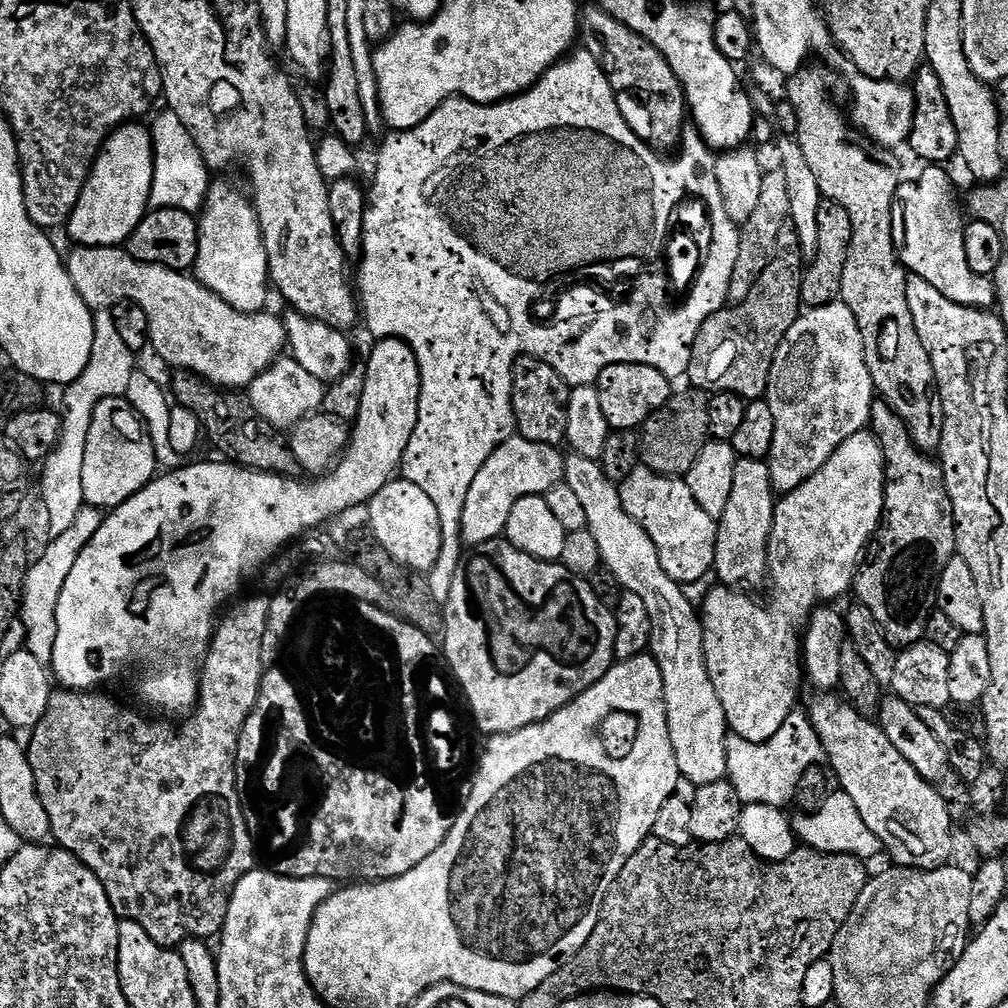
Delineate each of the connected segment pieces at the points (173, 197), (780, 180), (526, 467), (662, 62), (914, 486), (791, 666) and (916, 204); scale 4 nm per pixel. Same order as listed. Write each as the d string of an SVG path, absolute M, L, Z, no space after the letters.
M171 110L164 113L150 124L152 134L152 149L154 150L154 182L152 183L153 209L177 208L183 212L199 213L203 209L210 187L210 169L205 164L190 130Z
M779 170L765 171L762 178L762 191L758 197L758 207L754 214L740 228L740 245L738 246L738 262L734 262L734 274L730 274L730 290L728 291L728 304L741 304L754 290L754 282L770 266L778 246L778 234L782 226L790 222L790 194L786 190L786 174Z
M519 434L498 446L498 450L490 454L486 466L478 470L478 478L474 478L474 486L470 486L470 494L466 496L460 523L463 543L488 546L499 541L508 527L508 515L518 501L527 496L544 496L561 483L565 457L560 456L560 451L559 447L530 442Z
M595 6L585 7L582 12L582 48L598 62L613 90L637 92L644 99L648 116L652 119L652 136L661 144L659 147L672 148L675 144L677 147L686 128L684 88L660 51L650 46L646 38L634 34L634 30L618 22L618 18Z
M873 403L870 431L882 446L884 455L884 515L878 539L875 541L876 557L873 558L872 564L865 563L857 571L854 577L854 596L856 592L857 598L864 603L861 605L883 630L888 643L897 650L903 650L924 640L924 627L928 625L929 615L934 608L936 583L940 580L946 562L950 562L953 556L957 555L956 523L952 517L952 503L944 485L943 467L917 448L902 418L894 414L889 404Z
M716 586L716 589L709 594L704 600L704 608L702 604L702 620L706 625L706 655L712 671L712 681L714 686L720 692L720 701L724 707L724 713L728 715L730 728L735 735L742 737L744 740L749 740L755 744L764 744L770 738L774 738L774 734L778 734L778 730L782 730L782 722L786 722L786 718L797 707L796 696L792 692L796 692L800 688L800 680L802 684L802 648L792 637L792 628L788 624L771 624L772 616L760 604L755 604L748 596L743 596L743 591L733 590L728 586Z
M940 166L923 169L917 180L905 179L896 191L892 207L892 237L896 257L913 276L920 276L934 290L938 290L950 302L967 308L991 309L996 303L996 285L986 276L974 274L970 262L966 262L964 245L965 217L960 217L962 208L956 205L952 193L952 180Z

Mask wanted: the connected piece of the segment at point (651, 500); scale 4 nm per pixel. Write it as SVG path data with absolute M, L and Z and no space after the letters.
M638 467L630 478L618 485L622 506L654 542L662 570L678 585L696 584L704 575L714 568L716 553L717 521L690 494L683 479L671 476L660 476L646 467Z

